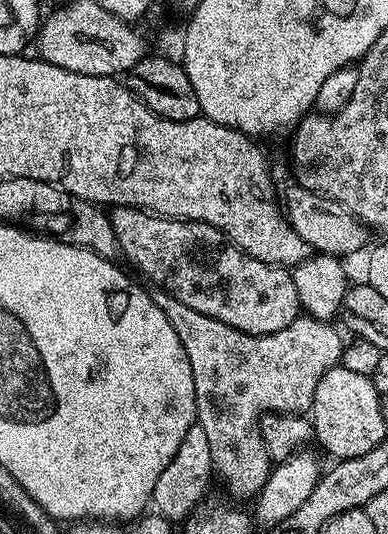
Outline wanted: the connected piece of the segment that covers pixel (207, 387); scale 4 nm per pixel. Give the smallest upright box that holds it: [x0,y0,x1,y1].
[154,291,345,497]

